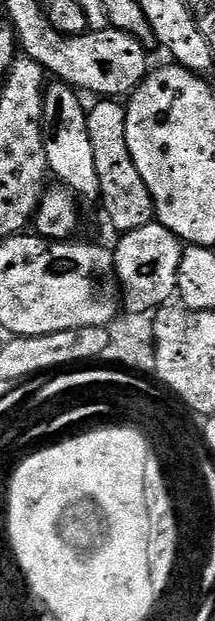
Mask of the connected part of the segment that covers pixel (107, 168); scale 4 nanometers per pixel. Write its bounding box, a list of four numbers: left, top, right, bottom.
[87,100,156,235]

